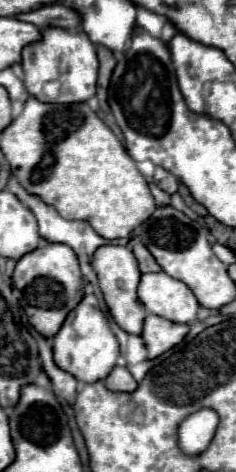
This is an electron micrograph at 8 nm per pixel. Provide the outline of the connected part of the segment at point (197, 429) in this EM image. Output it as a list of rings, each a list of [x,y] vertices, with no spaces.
[[[202,408],[194,414],[190,414],[178,430],[178,438],[180,438],[180,450],[188,456],[196,456],[200,452],[204,452],[210,444],[210,440],[214,438],[218,426],[218,414],[210,408]]]

